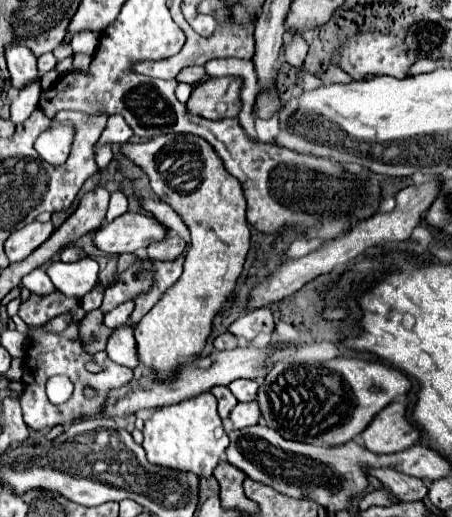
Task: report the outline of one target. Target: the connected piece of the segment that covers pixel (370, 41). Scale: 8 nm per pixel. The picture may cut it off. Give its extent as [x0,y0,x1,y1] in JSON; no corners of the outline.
[339,32,409,80]

